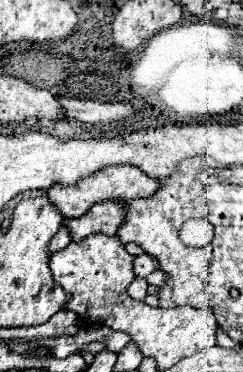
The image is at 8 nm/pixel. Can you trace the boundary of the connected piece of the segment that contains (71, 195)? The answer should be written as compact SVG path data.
M120 165L120 167L106 167L104 171L98 171L96 175L82 179L76 187L52 187L52 191L46 191L46 195L50 197L50 201L60 209L60 213L70 219L70 217L80 217L84 213L90 211L92 205L102 203L102 201L122 201L122 203L130 203L134 199L148 199L152 197L156 191L160 189L160 181L150 179L144 171L140 171L138 167L128 167L128 165Z

